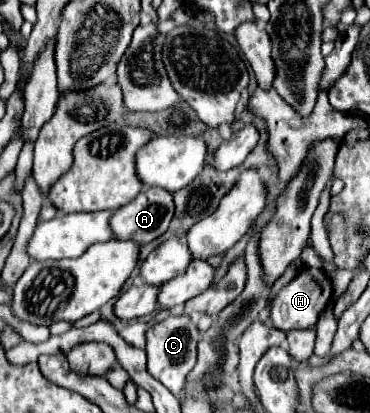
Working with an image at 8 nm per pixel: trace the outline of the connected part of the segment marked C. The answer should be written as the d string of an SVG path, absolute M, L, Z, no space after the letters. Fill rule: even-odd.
M168 316L166 320L150 326L146 332L146 354L148 354L148 372L160 380L172 394L178 394L184 388L186 374L194 368L196 364L196 354L198 354L198 338L200 330L194 324L192 318L188 316Z

